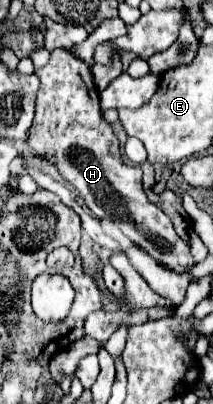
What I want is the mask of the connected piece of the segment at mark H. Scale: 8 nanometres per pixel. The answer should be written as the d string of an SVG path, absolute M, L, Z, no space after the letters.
M53 49L51 57L49 57L49 63L41 69L35 69L35 75L41 79L41 87L39 87L39 93L37 93L35 119L33 119L33 125L29 127L29 133L27 133L27 145L33 151L33 155L41 157L41 159L47 159L53 165L57 165L59 173L81 193L85 205L99 219L115 221L123 229L123 233L135 245L145 249L155 261L159 261L161 265L167 265L167 269L171 269L175 273L181 273L181 271L193 267L195 261L189 253L187 243L183 243L179 239L179 235L175 233L169 217L157 205L153 205L147 199L147 195L141 187L141 169L139 167L127 167L121 161L119 141L117 141L117 137L113 135L111 127L105 123L105 119L101 117L101 111L99 111L99 93L97 93L97 87L93 85L91 67L67 49Z

